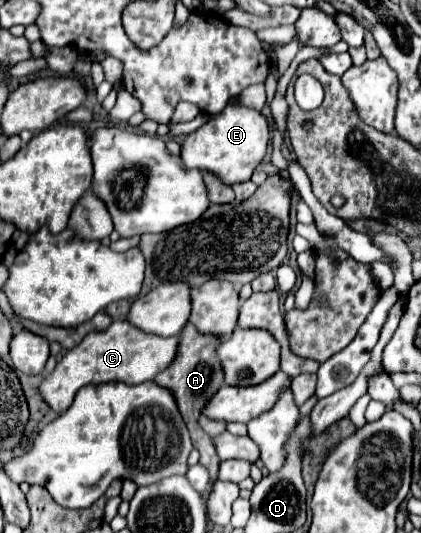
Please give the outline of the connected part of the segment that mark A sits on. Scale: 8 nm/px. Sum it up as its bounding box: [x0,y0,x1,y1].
[155,324,223,480]

